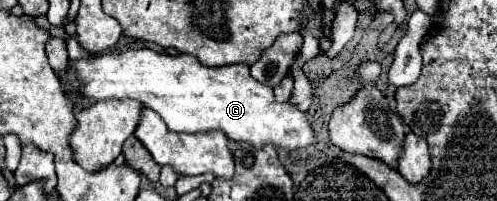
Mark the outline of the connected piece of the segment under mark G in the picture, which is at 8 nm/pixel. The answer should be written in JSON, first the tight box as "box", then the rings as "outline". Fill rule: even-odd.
{"box":[70,48,314,150],"outline":[[[150,48],[142,50],[126,50],[126,52],[108,52],[100,56],[92,56],[86,60],[70,62],[70,68],[76,72],[76,80],[80,84],[80,94],[88,100],[138,100],[152,108],[172,132],[186,132],[186,134],[202,134],[220,130],[234,142],[252,144],[256,148],[264,148],[272,144],[274,148],[284,150],[300,150],[314,144],[314,126],[308,122],[308,112],[302,112],[292,102],[276,102],[274,92],[270,86],[254,80],[250,76],[248,66],[232,64],[222,68],[208,68],[198,62],[198,58],[180,54],[156,54]]]}

